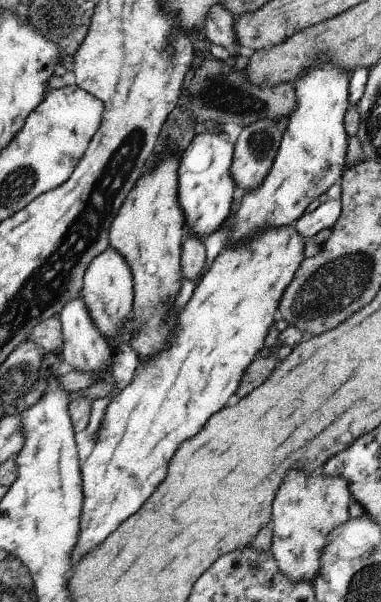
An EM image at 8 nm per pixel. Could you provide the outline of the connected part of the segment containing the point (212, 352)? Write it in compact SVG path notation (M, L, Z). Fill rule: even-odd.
M291 225L275 230L260 232L245 246L229 246L228 243L225 245L221 254L219 254L209 271L207 271L207 274L200 279L191 300L176 315L174 332L167 337L166 346L159 352L156 352L153 356L149 356L145 360L140 361L131 383L125 386L122 391L119 391L117 395L111 399L111 403L109 403L105 411L105 417L103 417L101 426L95 437L97 443L95 443L91 455L87 457L87 461L83 463L83 467L80 469L84 499L80 516L81 531L79 531L79 541L77 541L75 549L73 549L73 553L77 553L77 555L87 555L89 551L97 549L97 547L99 547L99 545L101 545L101 543L103 543L103 541L105 541L105 539L107 539L107 537L109 537L109 535L111 535L125 519L129 519L135 511L139 511L139 507L143 507L143 503L149 499L149 495L155 491L155 487L165 479L169 459L173 457L173 453L177 451L177 447L179 447L185 439L197 435L197 433L203 429L203 425L207 423L207 419L209 419L211 415L215 415L217 411L221 411L221 409L225 407L225 403L229 401L229 397L237 391L243 373L249 368L249 365L256 359L257 355L261 357L259 351L261 351L265 345L265 338L269 333L269 328L277 321L275 319L275 312L278 311L278 304L280 303L281 297L283 296L285 289L295 278L301 263L306 259L304 255L304 241L305 240L297 234L293 225Z

